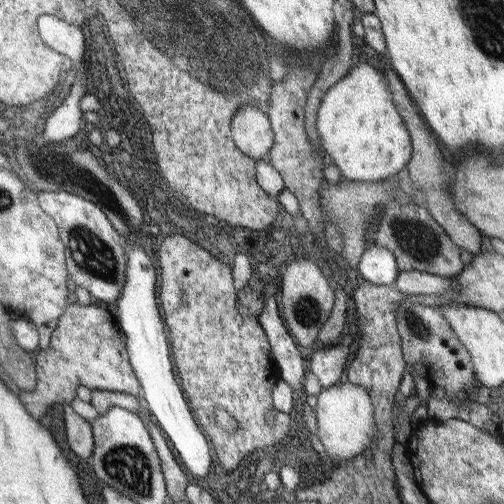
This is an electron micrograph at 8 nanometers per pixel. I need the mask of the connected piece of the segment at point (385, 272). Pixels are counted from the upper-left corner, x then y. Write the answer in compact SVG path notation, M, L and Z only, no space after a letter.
M373 243L361 256L359 272L363 281L376 286L394 286L399 270L394 253Z

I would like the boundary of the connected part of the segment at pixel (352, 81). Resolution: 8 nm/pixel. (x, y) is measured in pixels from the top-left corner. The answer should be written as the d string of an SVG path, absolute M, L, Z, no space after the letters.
M360 63L325 93L317 113L316 127L321 146L326 151L330 164L336 165L342 178L348 181L378 182L406 171L412 156L412 139L398 113L388 79L382 71L368 63Z

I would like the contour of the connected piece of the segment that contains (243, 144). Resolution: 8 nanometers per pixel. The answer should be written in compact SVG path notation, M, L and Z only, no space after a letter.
M248 104L242 105L232 117L231 135L236 147L256 162L269 156L274 145L269 116Z

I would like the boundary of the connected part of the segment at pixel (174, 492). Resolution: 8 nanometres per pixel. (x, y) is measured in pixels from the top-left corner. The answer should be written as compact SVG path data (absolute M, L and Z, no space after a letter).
M148 423L146 429L152 436L152 442L154 442L161 460L168 497L172 503L181 502L181 500L186 499L186 487L189 483L188 476L186 476L186 472L182 470L182 466L172 454L172 450L170 450L170 446L168 446L168 442L166 442L164 437L165 434L162 434L158 424Z

